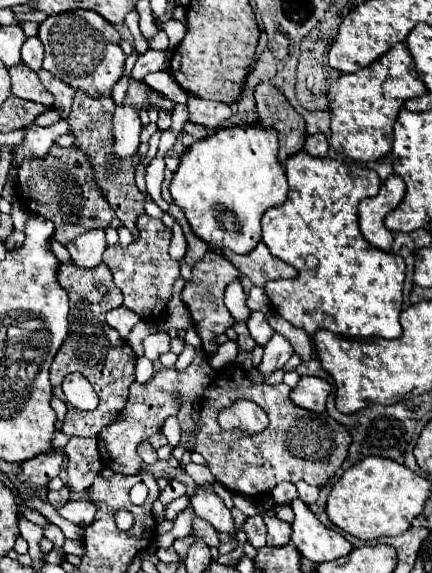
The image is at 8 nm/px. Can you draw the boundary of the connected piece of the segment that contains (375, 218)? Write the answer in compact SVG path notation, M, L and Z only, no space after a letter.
M391 174L383 182L377 196L365 198L359 202L359 228L371 246L385 250L385 252L391 250L393 232L389 232L383 226L383 218L395 206L399 206L399 202L403 200L403 194L405 194L405 182L401 180L401 176Z

